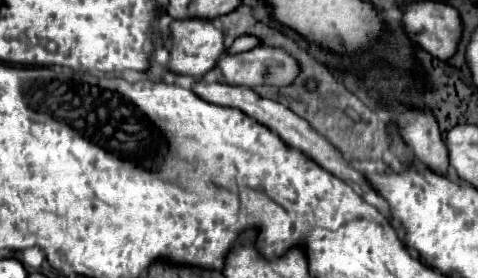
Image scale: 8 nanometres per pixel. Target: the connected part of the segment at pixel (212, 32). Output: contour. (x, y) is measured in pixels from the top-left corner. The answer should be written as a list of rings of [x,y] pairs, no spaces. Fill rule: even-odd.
[[[198,18],[170,22],[170,60],[168,60],[170,72],[186,76],[204,76],[214,68],[220,54],[224,54],[224,32],[216,28],[212,22]]]

